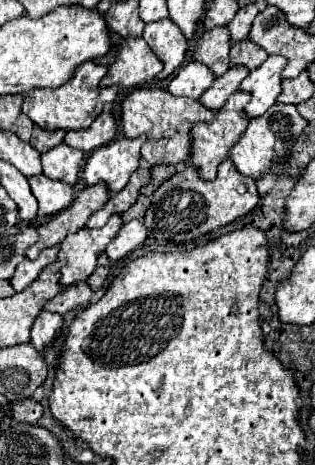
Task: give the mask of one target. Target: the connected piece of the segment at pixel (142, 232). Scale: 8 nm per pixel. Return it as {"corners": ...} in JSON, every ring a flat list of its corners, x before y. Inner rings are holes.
{"corners":[[134,219,130,223,126,223,118,237,114,241,108,243,106,247,106,255,110,257,110,261,118,261,122,257,126,257,130,251,134,251,144,239,146,239,146,227,144,227,144,221,142,219]]}

